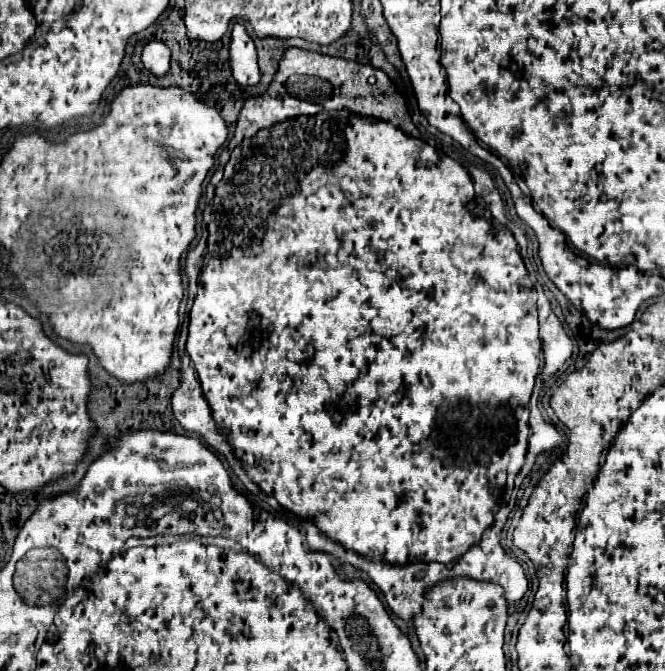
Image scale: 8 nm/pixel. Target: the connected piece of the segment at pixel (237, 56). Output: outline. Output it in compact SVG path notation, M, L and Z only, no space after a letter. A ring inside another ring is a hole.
M234 24L234 28L232 28L230 64L232 64L232 76L242 88L256 86L260 82L256 48L242 24Z

